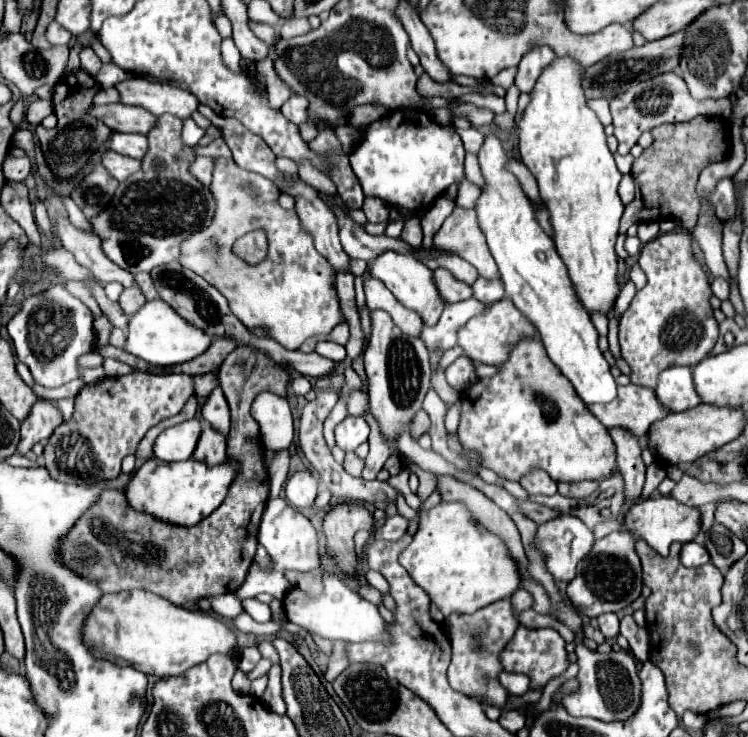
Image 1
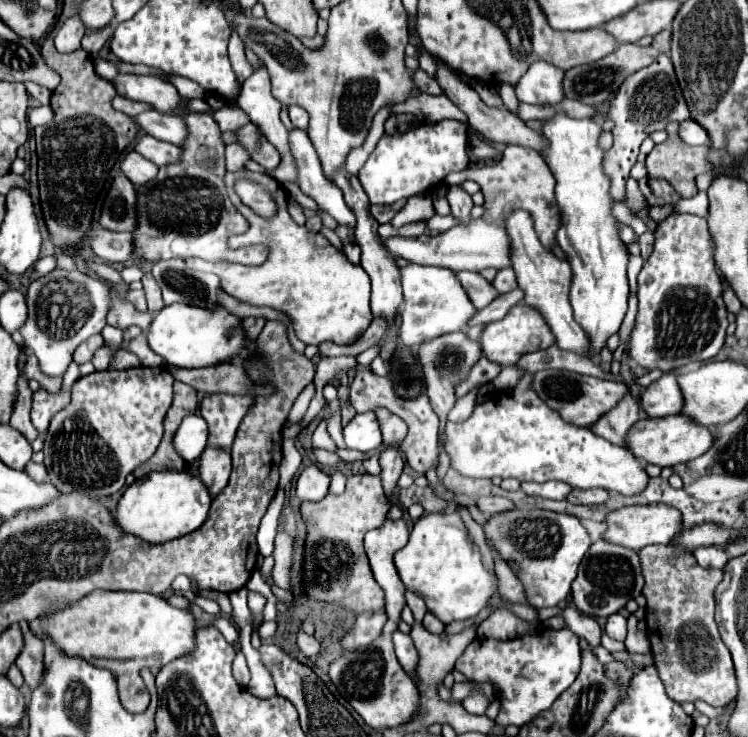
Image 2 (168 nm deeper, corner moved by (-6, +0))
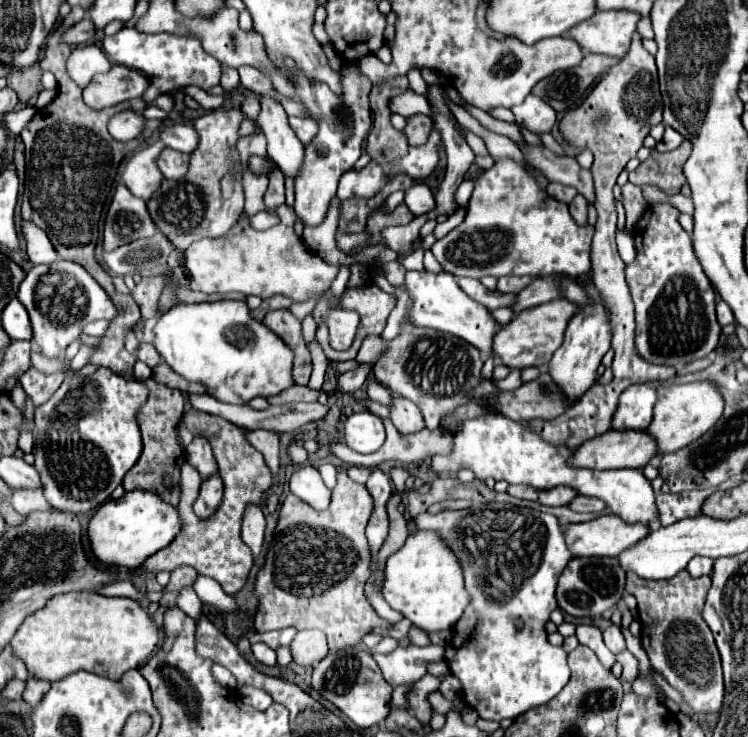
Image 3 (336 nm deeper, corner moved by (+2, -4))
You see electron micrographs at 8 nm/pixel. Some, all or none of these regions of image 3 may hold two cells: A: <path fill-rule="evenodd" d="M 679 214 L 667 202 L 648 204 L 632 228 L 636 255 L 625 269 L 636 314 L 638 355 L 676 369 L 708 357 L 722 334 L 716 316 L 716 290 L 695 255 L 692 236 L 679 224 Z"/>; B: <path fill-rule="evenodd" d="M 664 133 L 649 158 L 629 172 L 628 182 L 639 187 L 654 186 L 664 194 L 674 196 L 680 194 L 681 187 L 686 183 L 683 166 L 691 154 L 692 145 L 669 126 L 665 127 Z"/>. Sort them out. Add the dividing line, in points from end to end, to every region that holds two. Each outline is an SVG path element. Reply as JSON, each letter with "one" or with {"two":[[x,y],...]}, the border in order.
{"A":"one","B":{"two":[[684,139],[673,149],[666,151],[655,150]]}}

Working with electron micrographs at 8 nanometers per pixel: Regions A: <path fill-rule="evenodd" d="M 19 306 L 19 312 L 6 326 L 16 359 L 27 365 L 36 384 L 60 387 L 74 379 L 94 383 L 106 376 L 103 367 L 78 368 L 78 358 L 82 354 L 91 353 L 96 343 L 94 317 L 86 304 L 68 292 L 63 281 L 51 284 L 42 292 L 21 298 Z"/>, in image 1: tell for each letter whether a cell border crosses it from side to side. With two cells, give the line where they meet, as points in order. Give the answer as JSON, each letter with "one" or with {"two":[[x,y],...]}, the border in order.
{"A":"one"}

